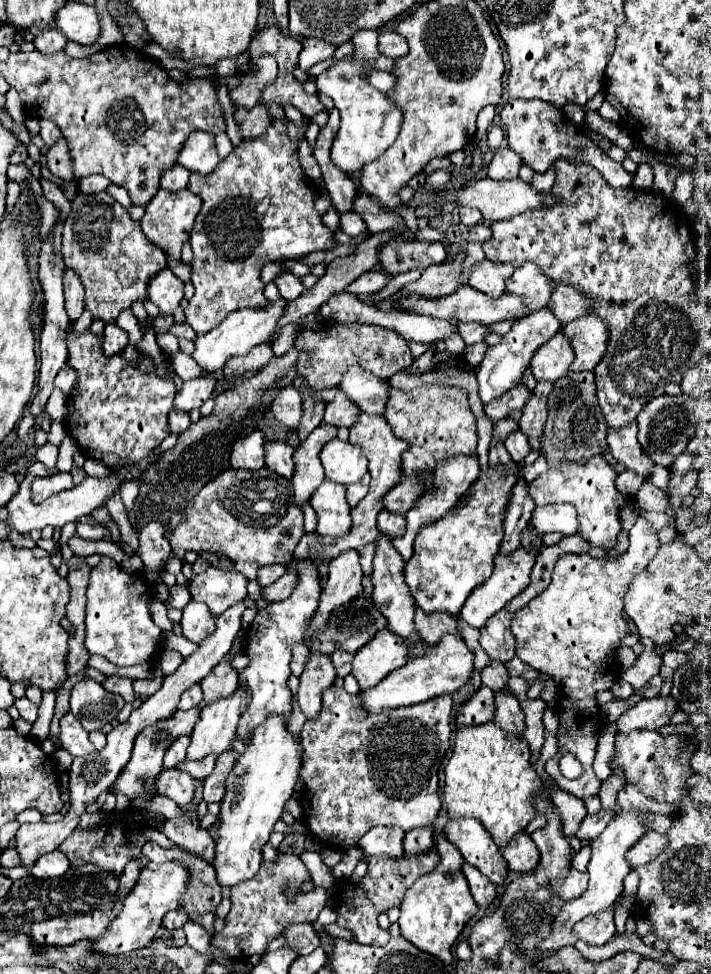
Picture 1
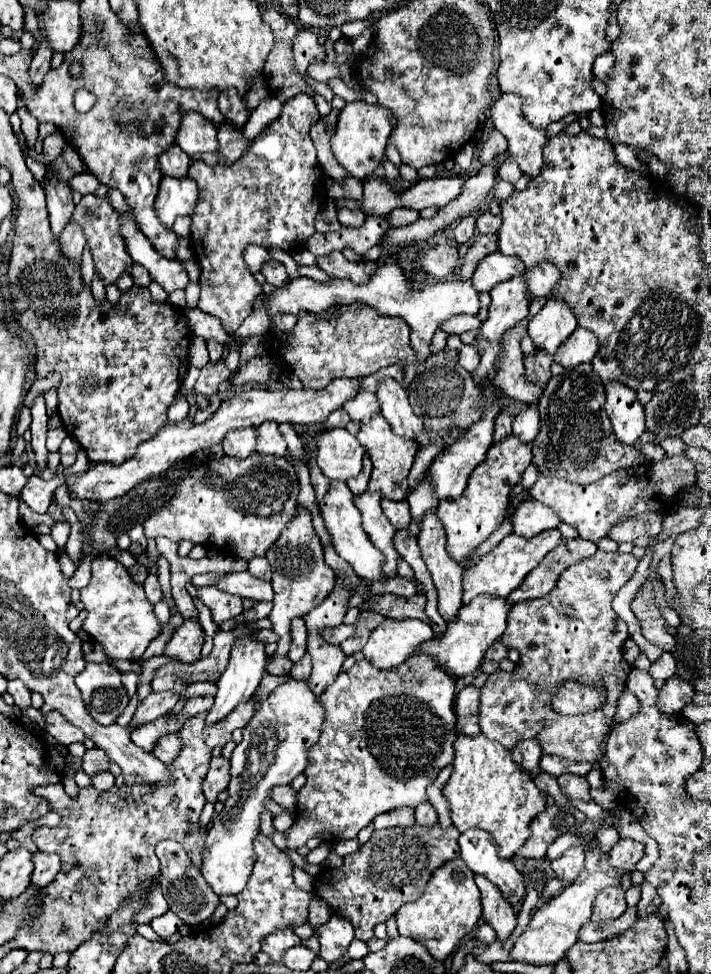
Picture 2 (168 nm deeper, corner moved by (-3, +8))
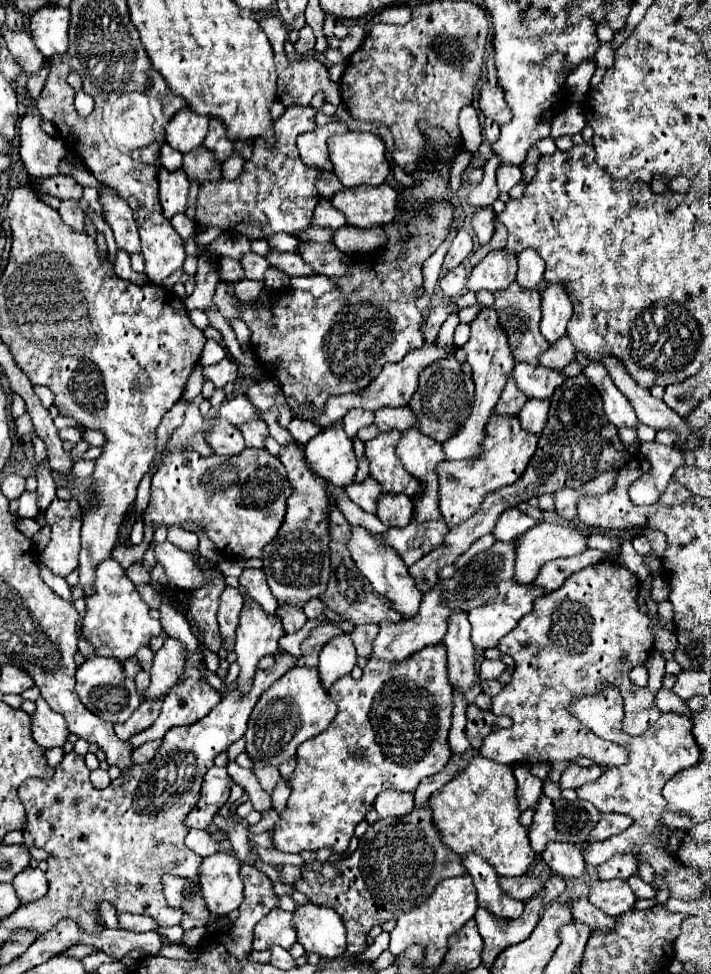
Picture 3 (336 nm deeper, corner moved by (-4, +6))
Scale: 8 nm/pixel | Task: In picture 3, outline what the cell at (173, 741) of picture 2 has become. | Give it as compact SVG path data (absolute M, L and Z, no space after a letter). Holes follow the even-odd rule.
M149 741L149 743L143 743L141 747L133 749L133 753L131 753L133 763L147 763L149 759L153 759L159 745L161 745L161 741Z

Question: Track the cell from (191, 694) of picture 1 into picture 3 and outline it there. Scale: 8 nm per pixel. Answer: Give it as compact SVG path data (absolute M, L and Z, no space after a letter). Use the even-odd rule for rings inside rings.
M143 701L125 723L115 725L115 733L119 735L119 739L129 741L129 737L145 731L157 719L159 709L161 709L161 701Z

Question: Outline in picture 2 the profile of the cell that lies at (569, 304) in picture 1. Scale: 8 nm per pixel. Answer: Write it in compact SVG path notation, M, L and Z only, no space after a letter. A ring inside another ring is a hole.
M538 265L524 273L528 277L528 289L534 297L552 297L554 287L560 283L560 271L554 265Z

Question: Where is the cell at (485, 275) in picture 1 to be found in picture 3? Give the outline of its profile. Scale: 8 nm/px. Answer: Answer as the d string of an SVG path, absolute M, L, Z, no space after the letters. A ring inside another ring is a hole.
M505 249L489 253L477 267L473 267L467 289L477 293L481 289L487 291L499 291L509 287L511 281L515 281L517 275L517 257Z

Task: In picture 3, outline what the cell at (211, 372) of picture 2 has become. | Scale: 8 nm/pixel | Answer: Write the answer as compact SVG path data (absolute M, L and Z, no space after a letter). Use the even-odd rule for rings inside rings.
M225 357L217 365L209 365L203 369L205 377L215 383L215 387L223 387L229 381L235 381L239 377L239 365L231 357Z

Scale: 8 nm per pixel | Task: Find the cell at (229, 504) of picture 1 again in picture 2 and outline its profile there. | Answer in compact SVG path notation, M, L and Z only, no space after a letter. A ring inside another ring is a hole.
M254 453L252 457L246 457L246 459L232 459L232 457L222 457L220 461L212 461L208 467L196 467L196 469L184 469L182 465L176 465L176 467L180 467L180 481L178 481L178 487L176 487L176 497L172 497L170 499L170 503L168 505L164 505L158 513L154 513L146 523L144 523L144 533L146 533L146 537L148 539L156 539L156 537L160 537L160 535L164 535L164 537L168 537L168 539L172 539L172 541L182 541L182 539L188 539L188 541L192 541L192 543L200 543L200 545L226 545L226 547L216 547L216 549L220 549L220 551L224 551L224 553L230 553L230 555L236 555L236 557L240 557L240 559L246 559L246 561L250 561L252 557L256 557L256 555L264 555L274 543L276 543L276 539L280 537L280 533L282 533L282 529L294 519L294 515L296 515L296 509L298 509L298 493L300 493L300 485L298 485L298 477L296 477L296 471L294 471L294 467L292 467L292 463L288 463L286 459L276 459L276 457L272 457L272 455L260 455L260 453Z

